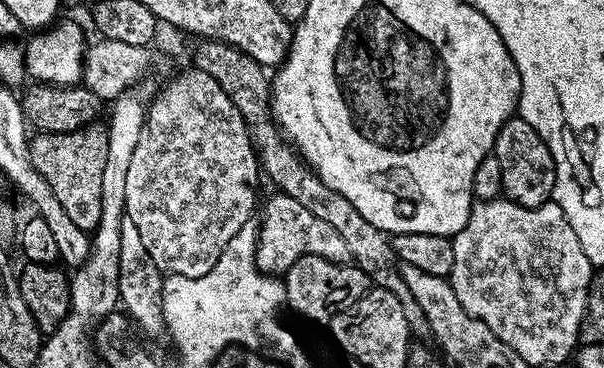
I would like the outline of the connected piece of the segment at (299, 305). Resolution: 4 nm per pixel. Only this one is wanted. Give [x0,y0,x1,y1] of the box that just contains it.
[284,256,372,326]

